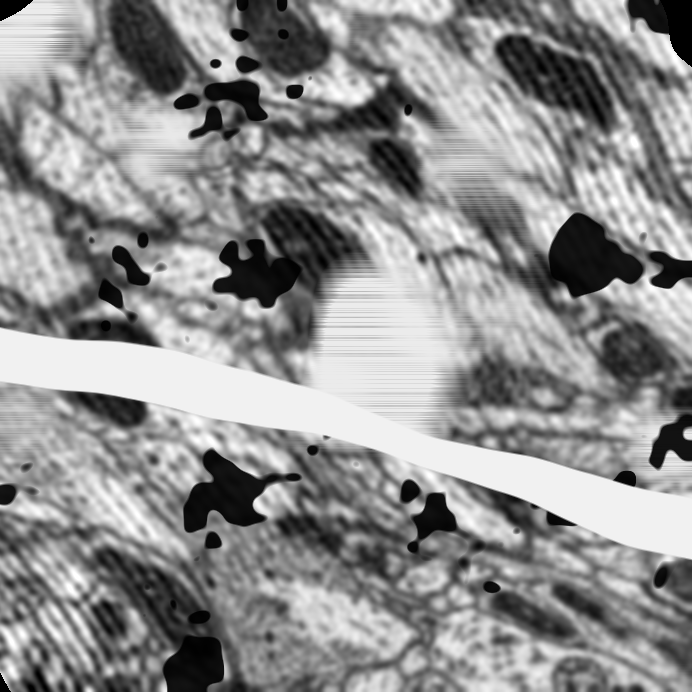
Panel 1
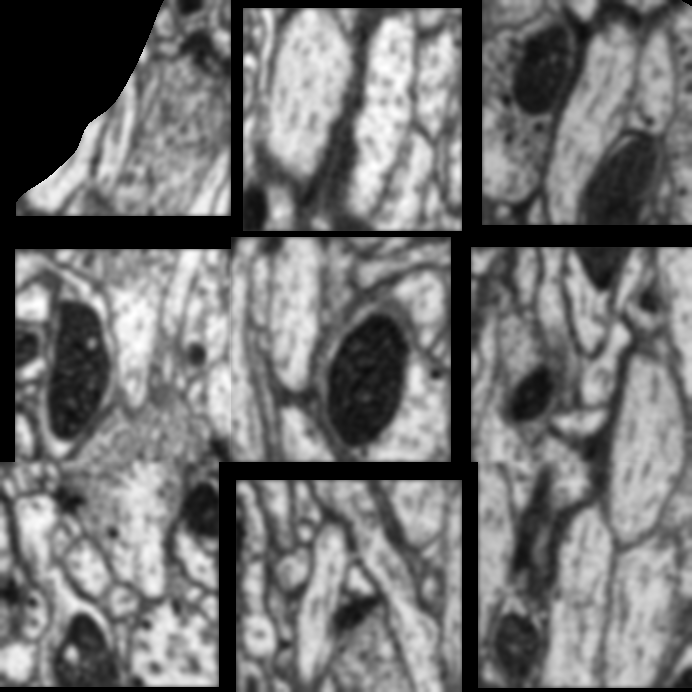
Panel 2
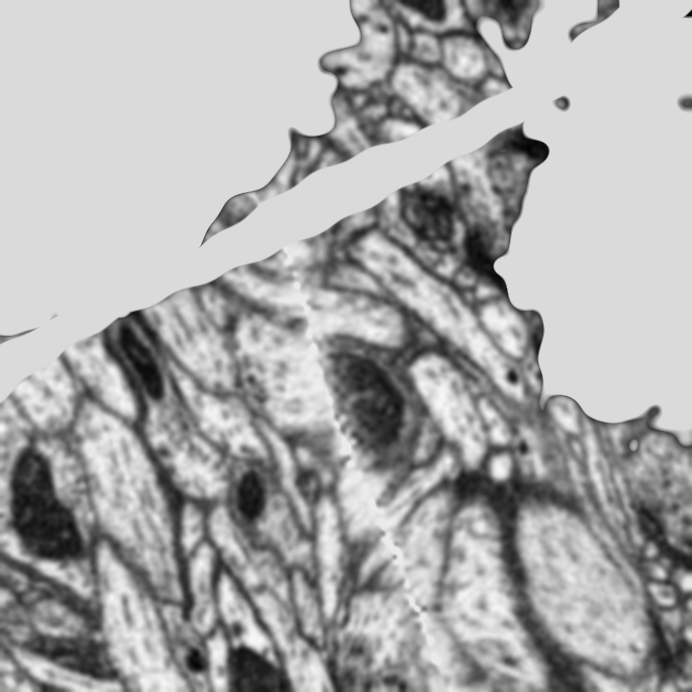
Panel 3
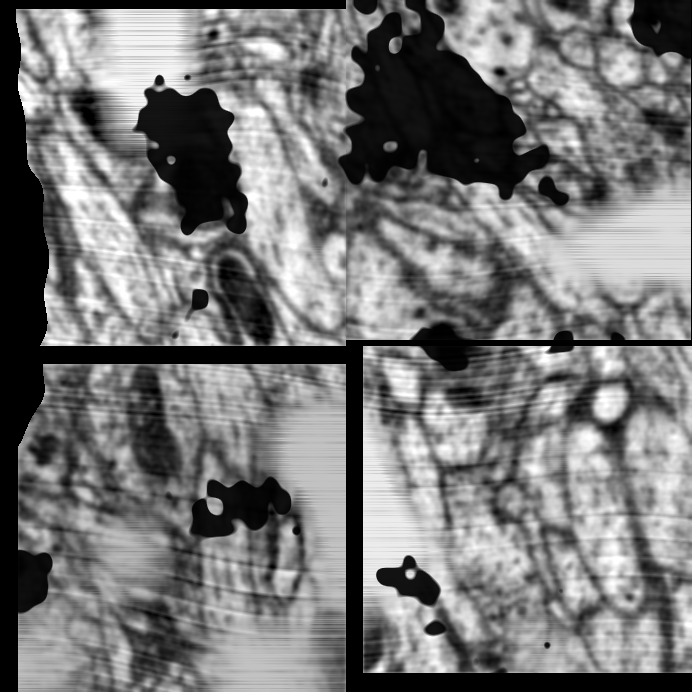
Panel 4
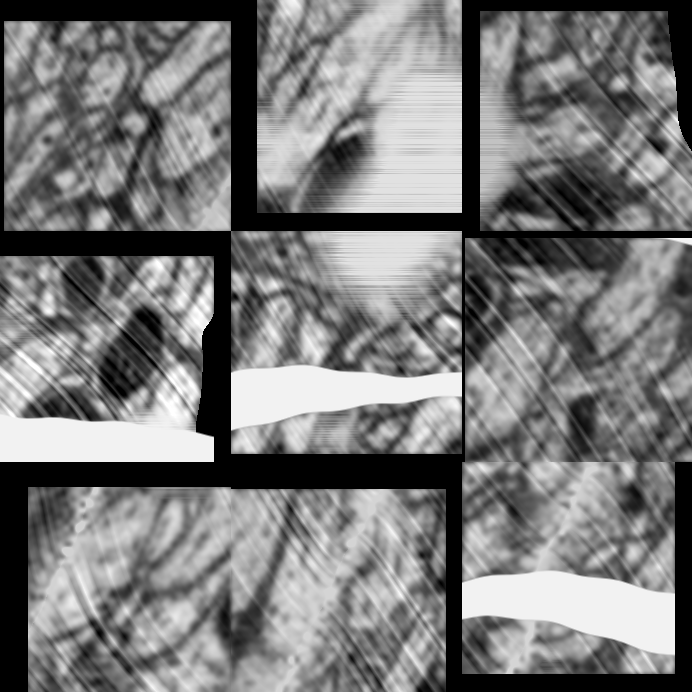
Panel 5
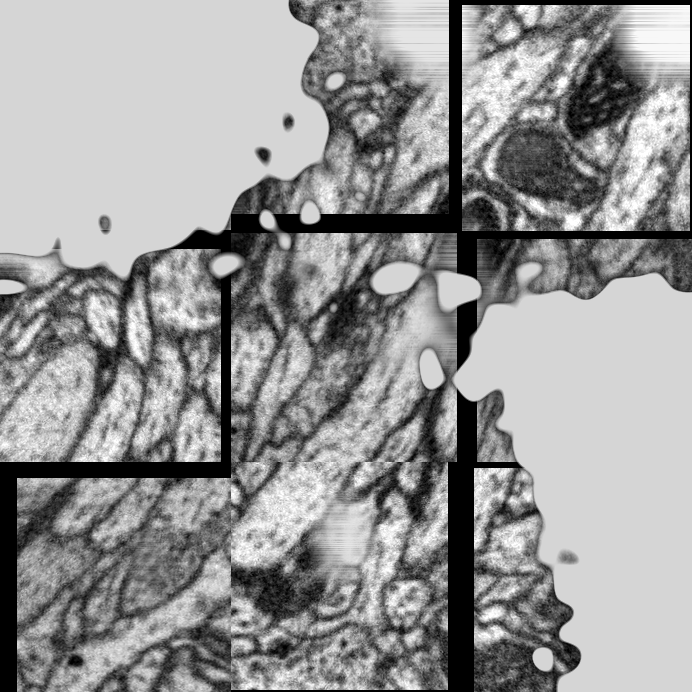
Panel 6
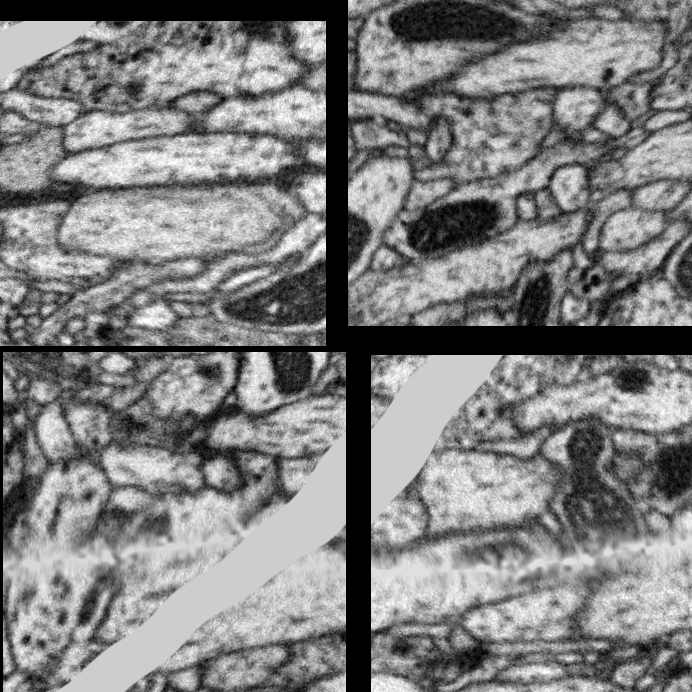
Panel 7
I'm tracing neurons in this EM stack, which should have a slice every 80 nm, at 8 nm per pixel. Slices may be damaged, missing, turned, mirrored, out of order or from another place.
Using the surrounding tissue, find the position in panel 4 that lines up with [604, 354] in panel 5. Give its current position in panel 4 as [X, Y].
[125, 303]

